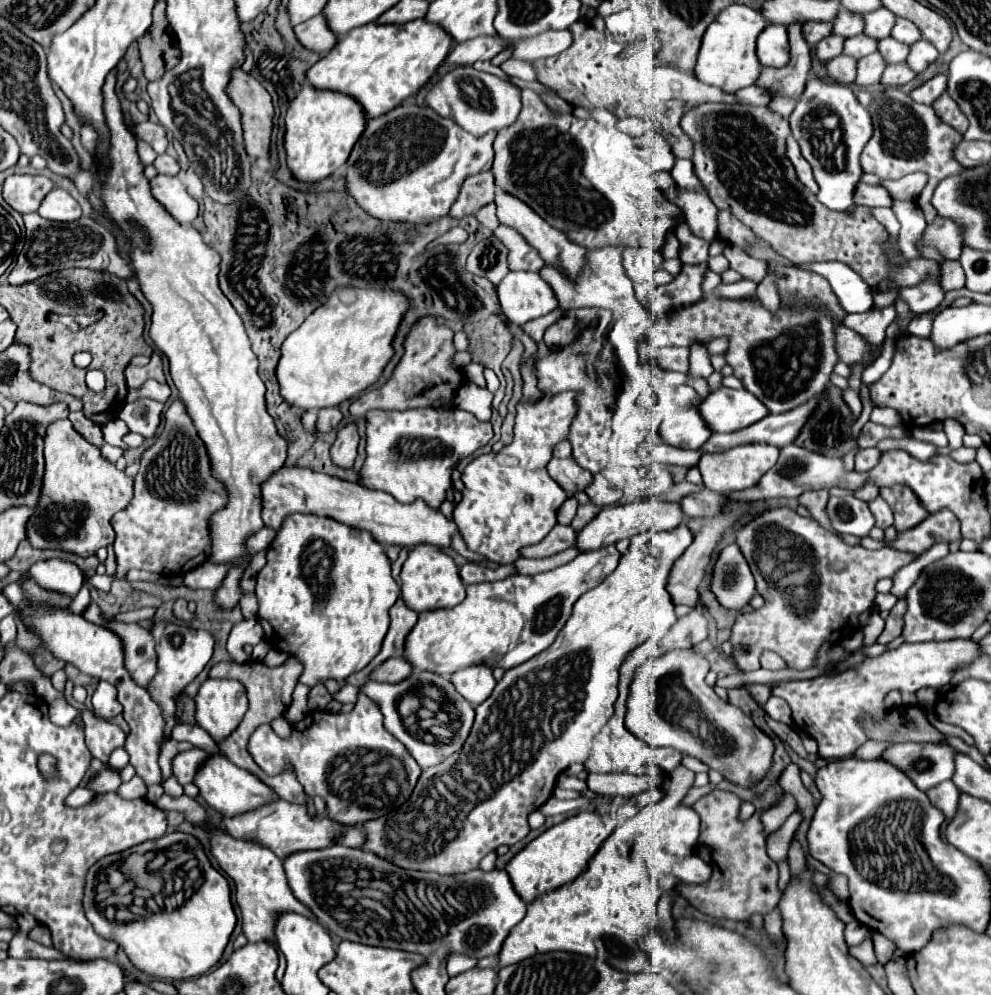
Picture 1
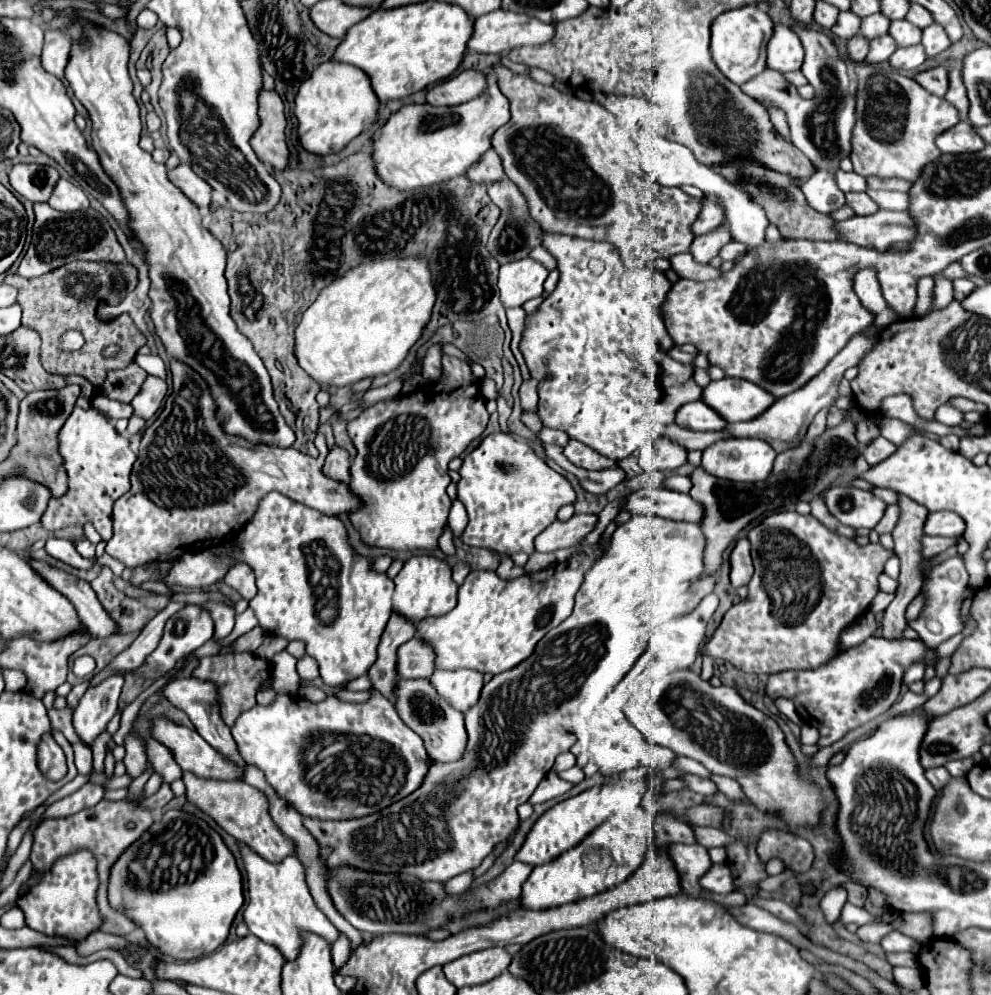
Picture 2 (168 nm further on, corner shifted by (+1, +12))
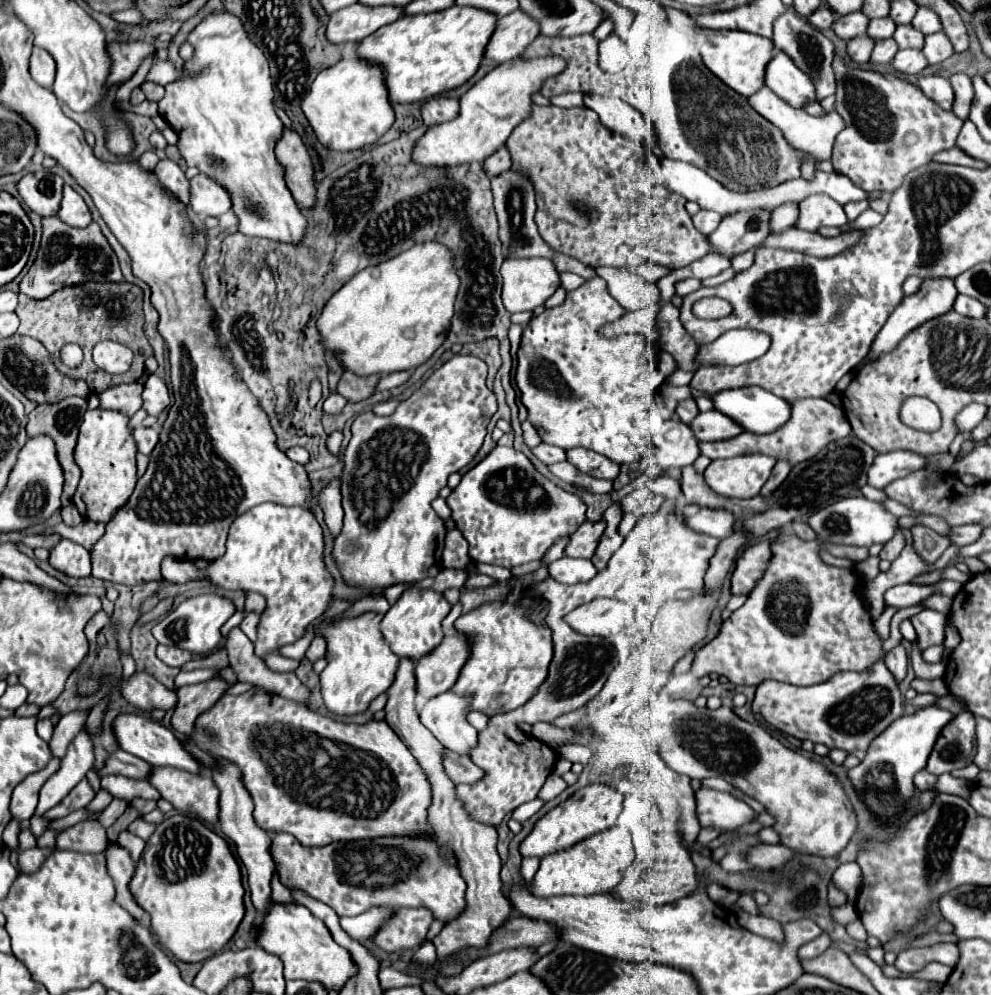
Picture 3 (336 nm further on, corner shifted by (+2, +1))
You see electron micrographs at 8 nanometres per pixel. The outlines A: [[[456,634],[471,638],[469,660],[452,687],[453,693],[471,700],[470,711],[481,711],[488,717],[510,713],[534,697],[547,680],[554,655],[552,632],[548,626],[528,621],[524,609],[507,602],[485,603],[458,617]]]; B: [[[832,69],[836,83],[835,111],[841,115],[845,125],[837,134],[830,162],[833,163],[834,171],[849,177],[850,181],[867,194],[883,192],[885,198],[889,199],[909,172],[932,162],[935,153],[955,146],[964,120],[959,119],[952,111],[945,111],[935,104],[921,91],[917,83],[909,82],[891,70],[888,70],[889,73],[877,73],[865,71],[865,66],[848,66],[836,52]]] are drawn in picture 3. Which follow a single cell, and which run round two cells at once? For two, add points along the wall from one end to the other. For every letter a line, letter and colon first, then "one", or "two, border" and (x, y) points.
A: one
B: one

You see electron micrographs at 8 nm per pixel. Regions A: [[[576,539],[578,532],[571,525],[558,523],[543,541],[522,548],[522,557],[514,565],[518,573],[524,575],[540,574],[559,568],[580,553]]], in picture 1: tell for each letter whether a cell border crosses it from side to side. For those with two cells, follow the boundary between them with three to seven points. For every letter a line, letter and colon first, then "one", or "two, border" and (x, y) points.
A: two, border (575, 546), (542, 558), (522, 557)

